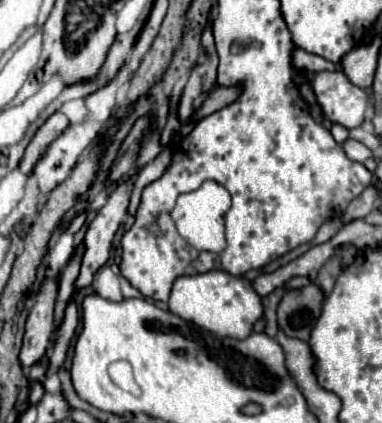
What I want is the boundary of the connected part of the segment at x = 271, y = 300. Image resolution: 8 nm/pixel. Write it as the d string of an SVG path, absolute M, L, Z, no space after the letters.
M278 287L274 289L270 295L266 295L262 299L262 305L264 305L264 319L266 319L266 335L268 337L274 337L276 331L278 331L278 325L276 325L276 305L278 301L282 299L282 295L286 293L284 287Z

